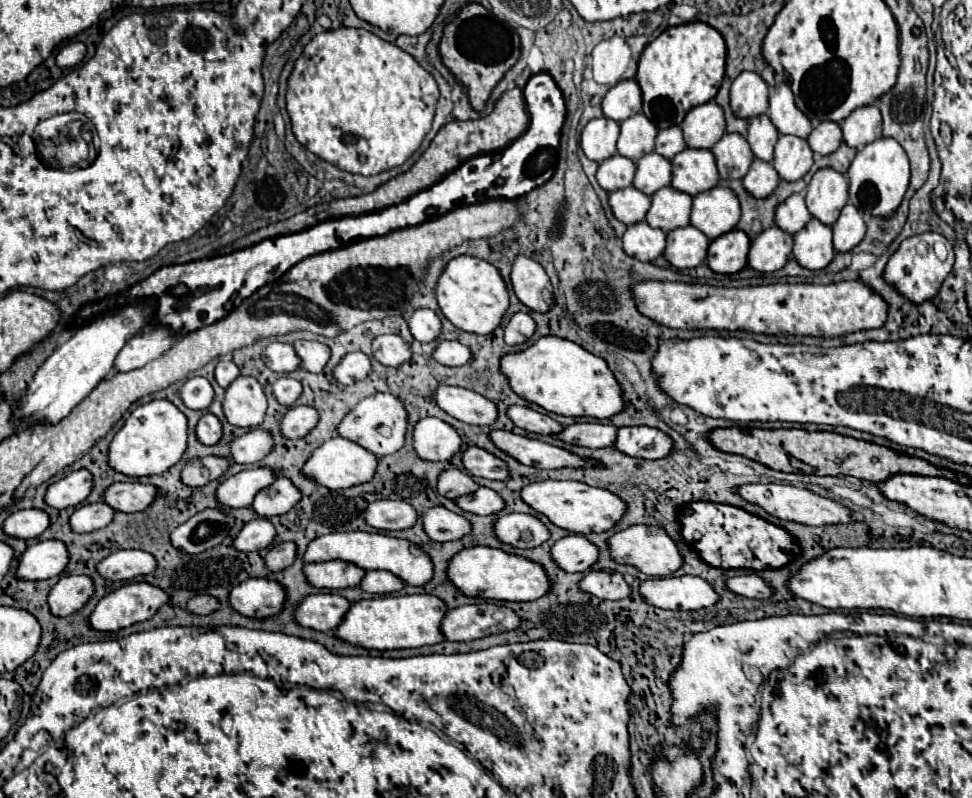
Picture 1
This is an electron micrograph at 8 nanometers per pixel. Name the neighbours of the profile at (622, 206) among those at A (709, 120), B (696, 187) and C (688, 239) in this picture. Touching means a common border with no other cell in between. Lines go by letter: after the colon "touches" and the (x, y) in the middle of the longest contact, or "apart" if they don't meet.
A: apart
B: apart
C: apart

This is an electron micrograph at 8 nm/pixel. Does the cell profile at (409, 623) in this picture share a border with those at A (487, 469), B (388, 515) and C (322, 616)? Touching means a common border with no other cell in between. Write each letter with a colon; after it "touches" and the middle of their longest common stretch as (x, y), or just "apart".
A: apart
B: apart
C: touches (343, 617)

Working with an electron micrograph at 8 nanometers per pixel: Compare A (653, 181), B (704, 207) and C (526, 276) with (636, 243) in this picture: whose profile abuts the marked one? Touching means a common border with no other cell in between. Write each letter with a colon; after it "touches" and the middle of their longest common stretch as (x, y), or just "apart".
A: apart
B: apart
C: apart

